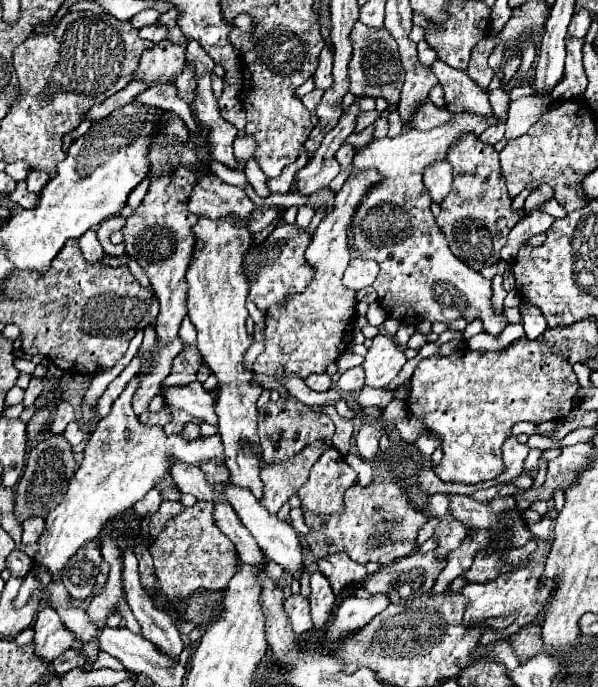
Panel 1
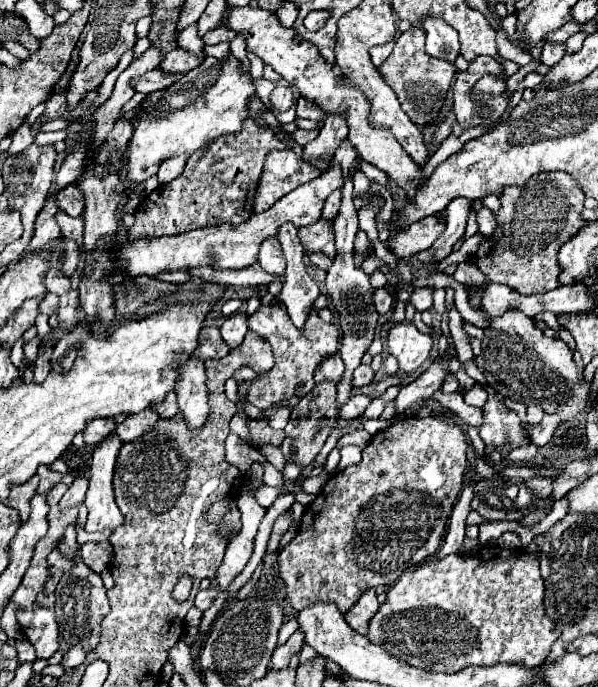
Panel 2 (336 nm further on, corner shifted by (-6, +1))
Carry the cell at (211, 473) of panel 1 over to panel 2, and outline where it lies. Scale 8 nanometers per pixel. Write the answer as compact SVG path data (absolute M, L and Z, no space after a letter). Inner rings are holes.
M187 360L181 366L181 376L177 380L175 394L189 432L199 432L209 418L209 392L205 382L207 376L201 360Z

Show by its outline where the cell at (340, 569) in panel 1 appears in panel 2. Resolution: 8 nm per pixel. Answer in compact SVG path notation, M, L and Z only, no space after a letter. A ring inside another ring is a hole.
M375 588L363 592L359 596L359 600L351 606L351 610L345 614L347 624L351 624L351 628L355 628L359 634L367 634L367 624L371 620L371 616L379 610L379 602L375 598Z

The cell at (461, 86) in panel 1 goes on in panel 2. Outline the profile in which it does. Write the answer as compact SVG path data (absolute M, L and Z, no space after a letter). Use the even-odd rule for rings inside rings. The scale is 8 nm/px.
M423 20L423 28L427 32L427 52L433 58L455 62L459 56L457 32L443 20Z

